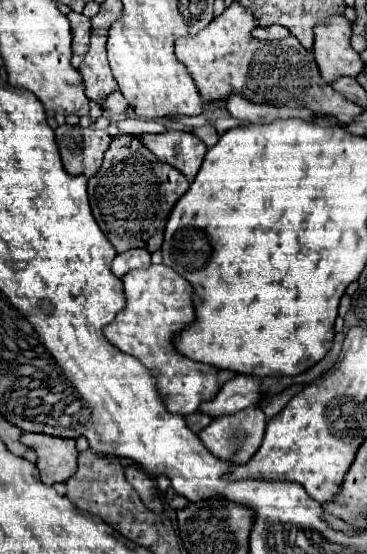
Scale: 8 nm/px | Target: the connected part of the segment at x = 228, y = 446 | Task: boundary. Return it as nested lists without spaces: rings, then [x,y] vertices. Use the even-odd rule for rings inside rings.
[[[248,406],[236,414],[214,418],[198,436],[200,436],[202,444],[216,458],[228,460],[232,464],[246,464],[256,454],[256,450],[260,448],[264,432],[266,432],[266,416],[264,416],[262,408],[260,406]]]

